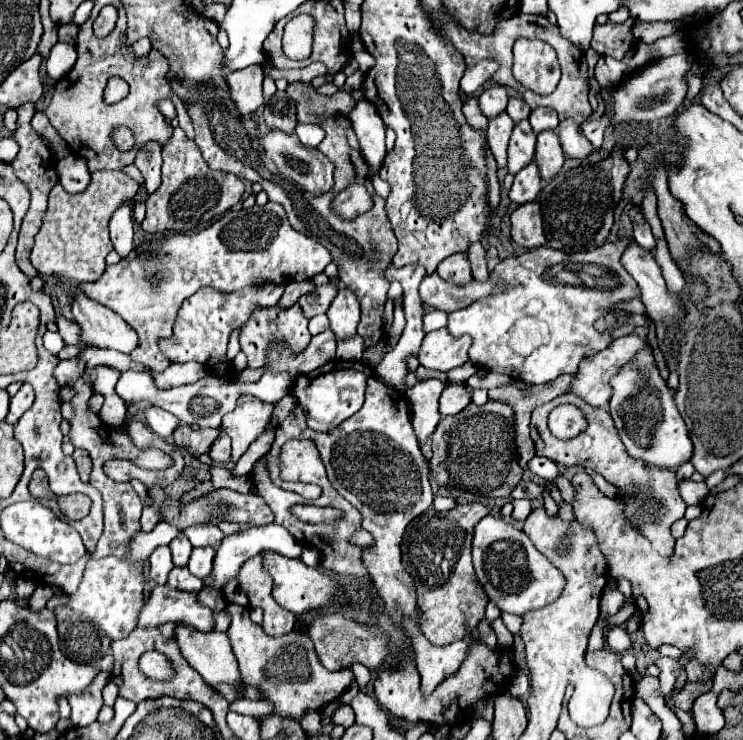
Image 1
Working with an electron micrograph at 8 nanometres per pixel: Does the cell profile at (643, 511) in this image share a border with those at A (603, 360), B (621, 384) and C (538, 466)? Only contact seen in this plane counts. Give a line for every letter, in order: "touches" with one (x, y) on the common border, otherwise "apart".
A: touches (585, 401)
B: touches (625, 449)
C: touches (547, 458)

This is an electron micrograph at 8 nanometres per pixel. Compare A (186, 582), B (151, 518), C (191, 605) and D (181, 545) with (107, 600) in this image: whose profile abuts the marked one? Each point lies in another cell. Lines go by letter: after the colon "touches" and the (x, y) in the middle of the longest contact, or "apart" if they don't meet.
A: apart
B: touches (153, 527)
C: touches (137, 613)
D: touches (173, 538)

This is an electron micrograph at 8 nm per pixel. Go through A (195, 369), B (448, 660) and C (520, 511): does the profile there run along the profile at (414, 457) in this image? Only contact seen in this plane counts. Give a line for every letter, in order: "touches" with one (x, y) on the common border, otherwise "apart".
A: apart
B: touches (409, 620)
C: apart

